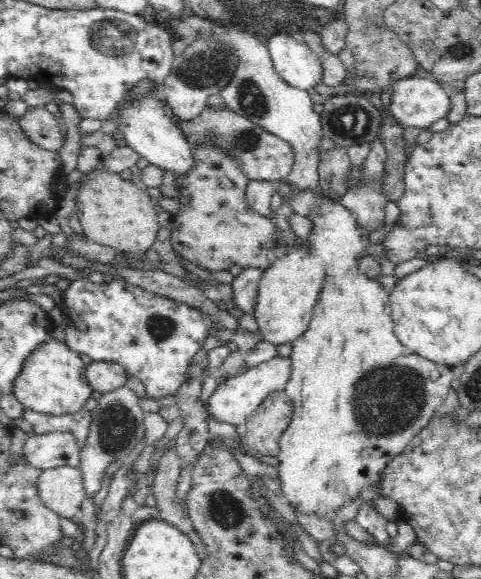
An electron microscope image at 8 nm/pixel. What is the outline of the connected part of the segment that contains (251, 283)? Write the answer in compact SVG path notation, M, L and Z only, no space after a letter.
M244 269L232 283L231 300L242 315L254 317L260 281L264 271L261 269Z

